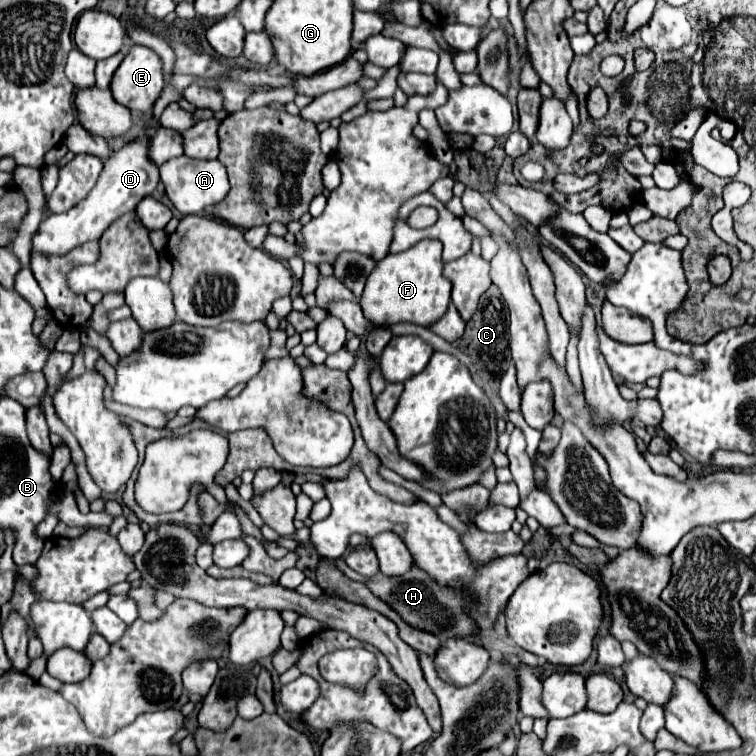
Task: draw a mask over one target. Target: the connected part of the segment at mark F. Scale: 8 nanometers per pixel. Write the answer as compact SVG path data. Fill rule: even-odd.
M420 240L418 244L414 244L412 248L408 248L404 252L388 254L386 258L382 258L376 264L376 268L372 270L372 274L368 276L366 288L364 288L362 296L358 298L358 304L364 312L364 316L368 316L370 322L374 322L374 326L396 324L396 322L432 326L434 322L438 322L446 314L446 308L450 304L450 282L442 276L440 254L442 254L442 246L440 246L438 240Z

